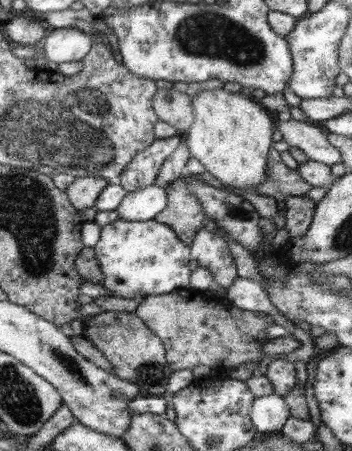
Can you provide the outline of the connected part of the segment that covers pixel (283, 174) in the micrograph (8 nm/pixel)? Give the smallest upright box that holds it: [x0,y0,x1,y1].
[255,149,313,204]

